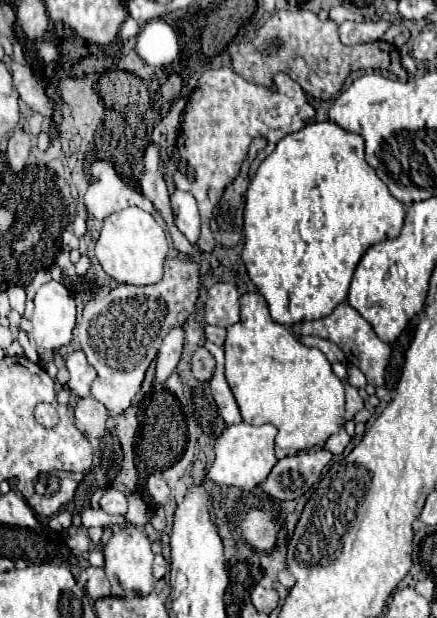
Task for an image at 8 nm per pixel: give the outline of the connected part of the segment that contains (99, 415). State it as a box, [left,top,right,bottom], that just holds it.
[75,398,107,438]

